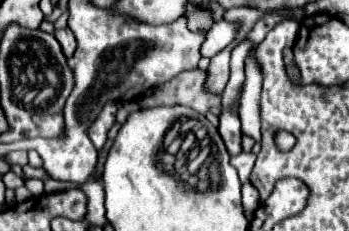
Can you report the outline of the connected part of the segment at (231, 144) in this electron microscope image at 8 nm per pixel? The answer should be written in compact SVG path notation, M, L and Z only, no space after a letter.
M223 111L219 117L219 133L225 141L229 155L239 155L243 151L241 149L241 123L237 115Z

